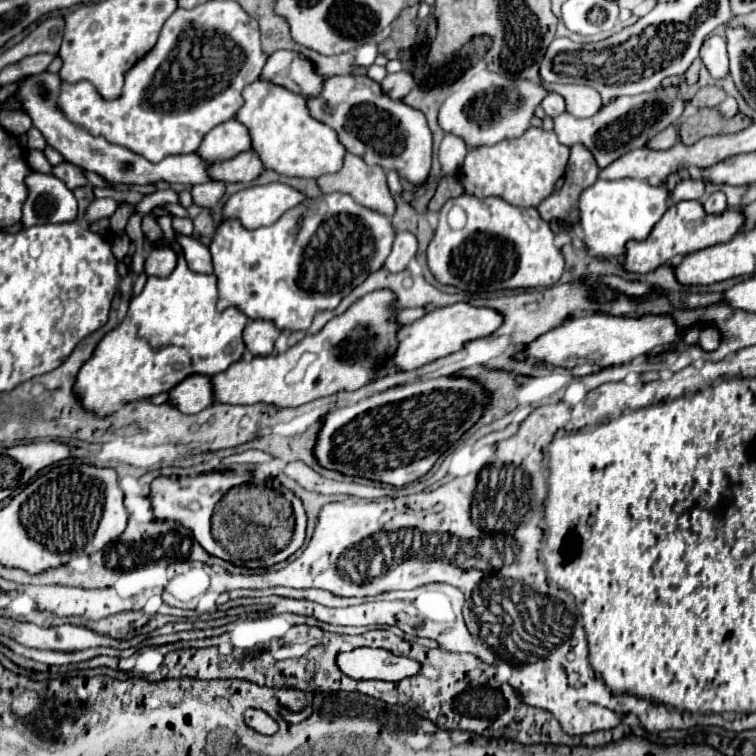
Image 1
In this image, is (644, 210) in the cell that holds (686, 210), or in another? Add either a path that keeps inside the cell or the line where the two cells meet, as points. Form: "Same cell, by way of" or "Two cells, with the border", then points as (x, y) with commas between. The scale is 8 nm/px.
Two cells, with the border (622, 260), (626, 255), (626, 246), (631, 241), (646, 241), (647, 237), (650, 237), (651, 231), (667, 212), (671, 203)

